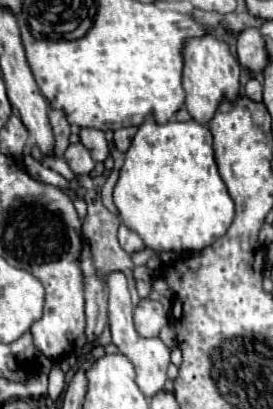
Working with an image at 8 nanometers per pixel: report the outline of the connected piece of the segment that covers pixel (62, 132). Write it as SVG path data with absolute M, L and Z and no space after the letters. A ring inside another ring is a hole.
M50 110L50 124L54 128L54 138L56 138L56 148L54 148L54 154L58 158L64 156L66 148L68 148L68 138L70 138L70 124L66 120L66 114L62 110Z

